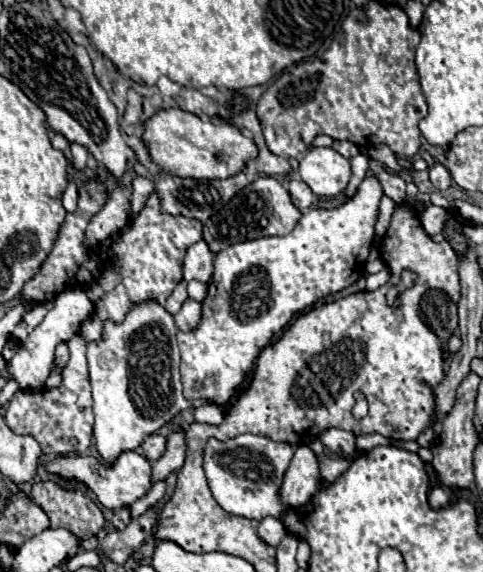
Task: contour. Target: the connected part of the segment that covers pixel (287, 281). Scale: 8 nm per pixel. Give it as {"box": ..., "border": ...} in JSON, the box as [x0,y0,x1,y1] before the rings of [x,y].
{"box":[178,175,382,403],"border":[[[368,175],[356,195],[336,209],[310,209],[302,215],[292,233],[284,237],[260,237],[230,245],[214,259],[214,275],[208,283],[208,295],[202,301],[202,321],[192,333],[178,333],[180,345],[180,373],[184,383],[184,397],[188,401],[208,397],[214,403],[228,403],[236,395],[236,389],[254,369],[258,353],[270,345],[274,331],[282,331],[296,313],[314,305],[318,299],[334,295],[352,283],[356,283],[364,271],[370,243],[374,239],[374,223],[378,217],[378,203],[382,187],[374,175]]]}

